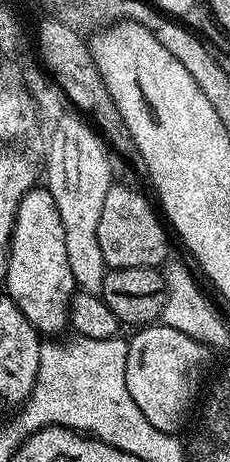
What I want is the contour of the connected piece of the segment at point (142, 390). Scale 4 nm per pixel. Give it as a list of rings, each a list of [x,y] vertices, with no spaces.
[[[164,324],[143,326],[134,334],[137,335],[128,339],[127,392],[131,392],[131,400],[139,404],[139,412],[143,412],[155,428],[164,434],[173,434],[197,398],[197,389],[209,362],[210,347]]]

